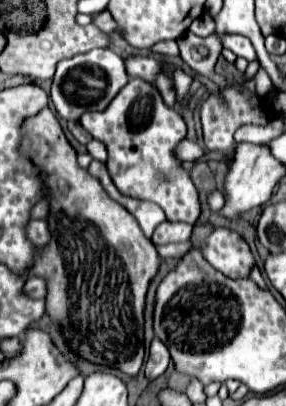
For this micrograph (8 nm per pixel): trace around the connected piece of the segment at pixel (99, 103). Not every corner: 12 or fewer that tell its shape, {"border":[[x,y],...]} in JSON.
{"border":[[111,48],[57,64],[51,100],[77,122],[103,112],[127,82]]}

